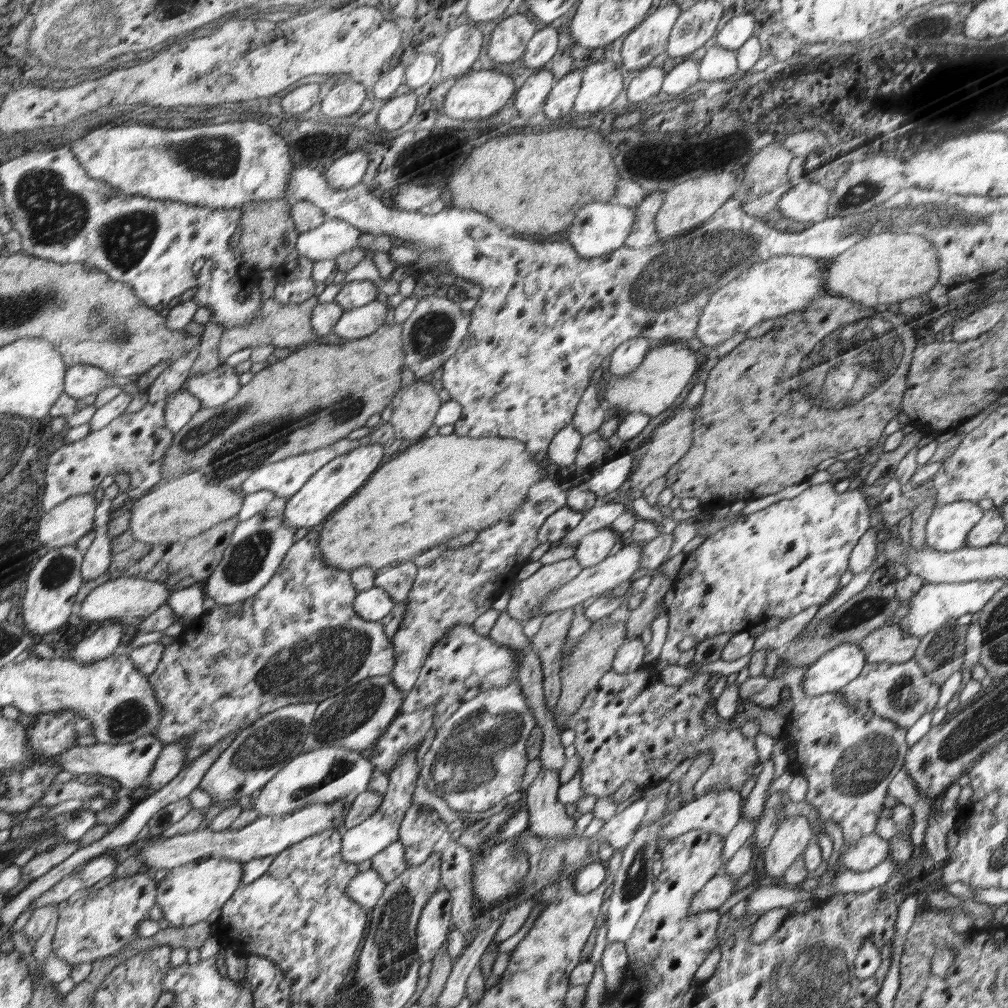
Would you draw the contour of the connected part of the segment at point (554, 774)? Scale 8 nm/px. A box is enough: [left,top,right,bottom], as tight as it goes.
[526,770,574,837]

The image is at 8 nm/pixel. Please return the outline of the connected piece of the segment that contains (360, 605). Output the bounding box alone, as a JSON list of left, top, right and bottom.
[351,585,395,621]

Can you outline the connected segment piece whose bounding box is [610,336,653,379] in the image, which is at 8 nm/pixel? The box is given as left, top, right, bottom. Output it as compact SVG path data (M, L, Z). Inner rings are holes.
M640 336L620 344L620 347L616 348L615 352L612 352L610 360L610 372L612 375L618 379L624 379L632 375L634 368L638 368L638 364L642 364L642 360L644 360L652 344L648 338L640 338Z

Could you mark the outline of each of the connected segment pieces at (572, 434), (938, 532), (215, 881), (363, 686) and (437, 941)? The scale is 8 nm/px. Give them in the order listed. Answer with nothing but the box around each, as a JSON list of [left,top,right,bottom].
[[544,423,583,471],[925,500,984,551],[157,857,247,927],[305,674,404,754],[416,886,454,962]]

